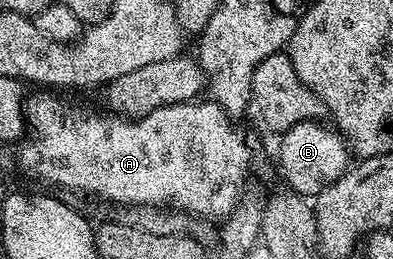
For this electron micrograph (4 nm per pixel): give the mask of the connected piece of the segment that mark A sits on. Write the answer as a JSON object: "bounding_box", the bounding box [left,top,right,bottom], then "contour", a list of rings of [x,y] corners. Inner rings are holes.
{"bounding_box":[17,91,251,219],"contour":[[[40,91],[32,98],[25,100],[26,111],[26,132],[17,146],[18,165],[26,173],[31,173],[34,177],[39,177],[42,181],[47,181],[50,185],[59,185],[62,189],[71,189],[74,193],[87,193],[90,197],[99,197],[102,201],[111,201],[117,207],[165,207],[171,211],[181,211],[190,214],[191,218],[198,217],[218,217],[225,219],[236,207],[237,200],[240,199],[241,189],[251,176],[250,173],[250,145],[246,142],[246,137],[237,129],[235,122],[230,118],[215,101],[209,99],[195,99],[160,107],[144,115],[143,117],[127,119],[113,111],[97,113],[94,109],[80,109],[72,107],[66,101],[61,101],[58,96],[50,91]]]}

